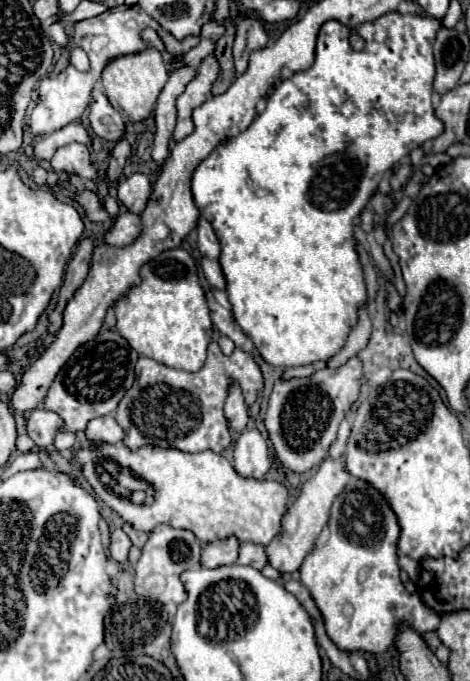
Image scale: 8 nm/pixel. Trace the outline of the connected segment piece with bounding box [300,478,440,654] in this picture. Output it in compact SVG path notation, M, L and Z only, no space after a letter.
M350 478L344 492L332 504L328 542L322 548L312 550L300 566L300 582L310 590L310 596L314 598L322 614L326 634L342 652L386 652L394 642L396 626L400 622L410 624L420 634L436 630L436 626L440 624L440 616L424 606L418 594L408 594L402 584L396 554L398 532L400 528L396 526L396 516L392 514L392 510L388 510L388 502L384 502L384 498L380 498L380 494L366 482Z

